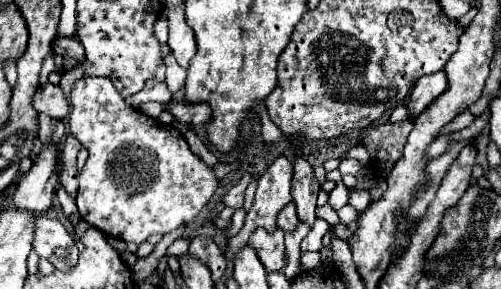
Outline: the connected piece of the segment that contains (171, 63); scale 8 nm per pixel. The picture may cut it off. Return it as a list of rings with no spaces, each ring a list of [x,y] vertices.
[[[169,54],[169,56],[165,58],[165,64],[167,64],[167,78],[165,78],[165,84],[167,84],[167,88],[171,90],[171,94],[175,94],[175,92],[179,92],[179,90],[183,88],[187,70],[177,64],[177,60],[173,58],[173,54]]]

